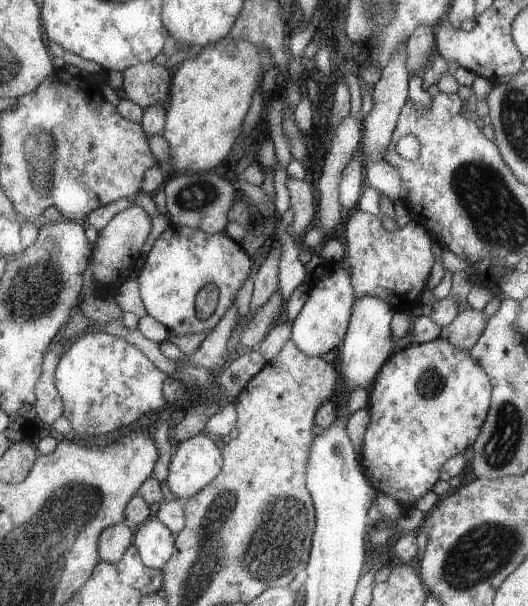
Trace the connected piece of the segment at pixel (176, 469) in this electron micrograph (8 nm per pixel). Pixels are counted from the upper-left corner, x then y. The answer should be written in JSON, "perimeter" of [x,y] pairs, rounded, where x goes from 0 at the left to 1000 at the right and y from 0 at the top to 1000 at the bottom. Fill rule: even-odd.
{"perimeter":[[[373,716],[362,724],[341,729],[314,792],[324,812],[333,822],[362,823],[420,779],[424,761],[422,743],[417,743],[413,733],[390,716]]]}

